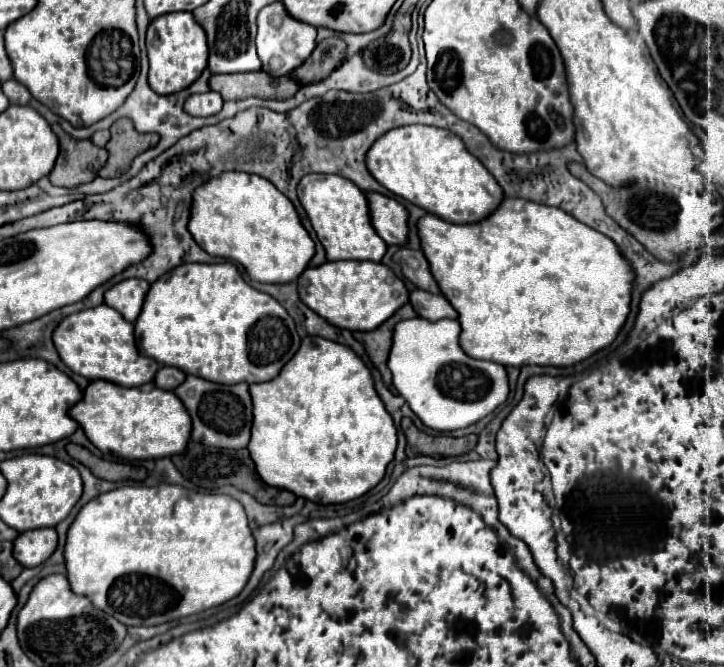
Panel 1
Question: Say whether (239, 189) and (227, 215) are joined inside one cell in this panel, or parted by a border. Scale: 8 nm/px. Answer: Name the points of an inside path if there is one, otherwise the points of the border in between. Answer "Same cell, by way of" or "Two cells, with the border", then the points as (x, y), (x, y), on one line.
Same cell, by way of (233, 203)

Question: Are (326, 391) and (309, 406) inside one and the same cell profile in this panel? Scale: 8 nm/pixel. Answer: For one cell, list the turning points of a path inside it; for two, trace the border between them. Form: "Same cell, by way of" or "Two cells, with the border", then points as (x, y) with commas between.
Same cell, by way of (323, 406)

